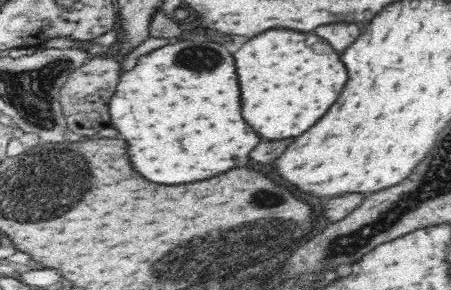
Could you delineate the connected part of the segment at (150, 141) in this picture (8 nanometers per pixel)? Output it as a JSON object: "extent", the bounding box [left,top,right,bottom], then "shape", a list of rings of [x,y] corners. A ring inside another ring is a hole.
{"extent":[109,41,260,185],"shape":[[[186,41],[180,43],[180,47],[166,45],[142,55],[137,63],[134,69],[120,77],[120,83],[109,101],[109,114],[114,129],[118,129],[122,139],[126,139],[132,165],[140,175],[154,183],[180,185],[210,179],[218,173],[226,173],[228,169],[248,163],[248,155],[254,145],[260,143],[260,137],[242,119],[234,59],[222,45],[214,41]],[[176,53],[184,53],[184,63],[176,65]]]}

